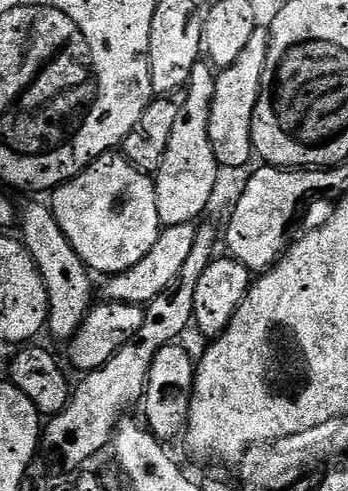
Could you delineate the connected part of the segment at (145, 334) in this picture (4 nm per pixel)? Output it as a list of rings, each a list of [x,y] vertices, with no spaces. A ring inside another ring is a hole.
[[[199,227],[195,232],[193,251],[181,265],[181,273],[175,282],[166,287],[151,303],[146,304],[145,314],[141,321],[141,329],[134,339],[130,339],[105,365],[96,371],[88,371],[83,379],[74,388],[71,400],[67,402],[64,411],[59,412],[46,424],[41,439],[61,462],[67,467],[79,467],[87,463],[98,451],[108,450],[109,444],[114,440],[115,428],[124,422],[127,410],[138,404],[145,393],[145,385],[149,377],[149,365],[153,357],[165,345],[176,342],[192,326],[195,314],[193,313],[193,293],[197,289],[197,281],[201,281],[201,273],[216,258],[215,231],[211,227]]]

